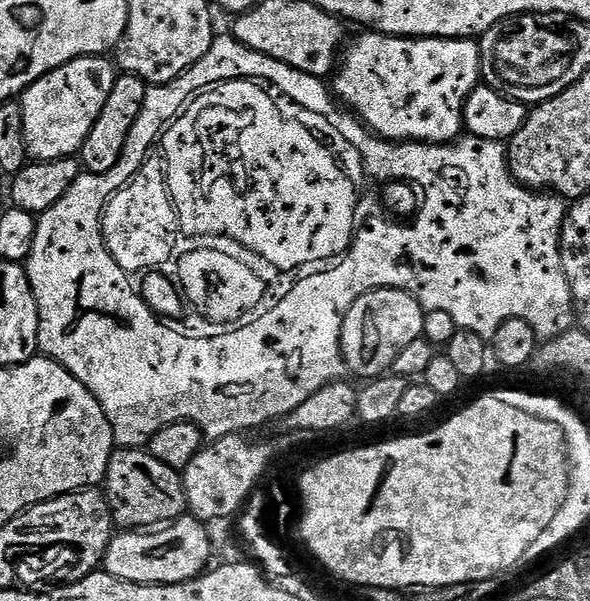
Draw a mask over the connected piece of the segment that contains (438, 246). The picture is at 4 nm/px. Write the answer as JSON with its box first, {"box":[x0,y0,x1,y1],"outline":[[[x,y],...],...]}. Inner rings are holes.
{"box":[26,33,573,448],"outline":[[[231,33],[217,34],[213,38],[210,49],[206,49],[202,58],[193,67],[181,73],[174,82],[149,86],[146,101],[142,105],[142,113],[138,117],[138,121],[134,121],[134,129],[130,133],[124,156],[118,161],[118,165],[114,165],[114,169],[110,169],[110,173],[105,175],[82,173],[74,181],[74,185],[70,185],[70,189],[66,189],[62,201],[58,201],[50,209],[46,209],[43,215],[37,218],[34,245],[26,260],[26,270],[34,293],[34,301],[38,305],[39,350],[55,363],[61,363],[75,379],[82,381],[82,385],[86,385],[86,389],[90,389],[90,393],[102,405],[102,409],[110,421],[112,438],[117,448],[143,448],[150,443],[159,430],[172,423],[194,423],[203,432],[203,438],[208,441],[215,441],[227,435],[248,433],[251,432],[248,431],[251,427],[272,423],[275,419],[282,418],[283,415],[284,418],[291,416],[292,412],[298,409],[298,405],[302,405],[310,397],[314,397],[314,393],[345,378],[346,368],[340,342],[346,313],[352,308],[358,297],[383,287],[396,287],[400,291],[413,293],[424,291],[422,306],[425,311],[442,309],[445,313],[455,315],[459,330],[473,331],[487,340],[491,340],[492,335],[498,333],[500,326],[511,319],[526,321],[526,325],[530,325],[530,329],[534,329],[536,338],[540,341],[547,341],[573,330],[572,290],[570,281],[566,281],[560,252],[560,231],[564,228],[565,214],[566,203],[561,196],[534,191],[521,187],[517,183],[508,167],[508,153],[505,144],[471,137],[461,137],[451,143],[385,141],[369,131],[355,115],[338,105],[335,94],[321,76],[302,73],[291,67],[289,63],[283,63],[274,57],[266,57],[239,43],[236,36]],[[280,103],[284,103],[285,111]],[[158,133],[164,133],[160,142],[165,146],[162,163],[166,168],[168,195],[172,198],[173,205],[176,206],[176,215],[180,218],[181,229],[188,235],[222,235],[241,243],[249,253],[264,255],[262,271],[254,271],[251,264],[244,264],[236,255],[218,256],[214,251],[192,251],[181,261],[180,287],[184,290],[185,297],[192,299],[195,295],[202,294],[204,290],[212,291],[215,287],[220,287],[221,316],[194,313],[183,321],[167,323],[161,316],[151,315],[149,311],[144,311],[144,307],[140,307],[142,301],[136,299],[136,295],[132,295],[132,291],[128,291],[128,283],[124,283],[124,275],[120,275],[120,271],[116,271],[118,261],[115,254],[104,255],[104,250],[110,246],[110,243],[101,236],[100,227],[96,223],[96,219],[99,218],[97,211],[110,202],[113,195],[120,192],[122,184],[136,171],[137,165],[145,163],[146,153],[153,150],[152,139],[156,139]],[[350,255],[352,255],[352,275],[337,275],[340,267],[349,261]],[[266,263],[272,267],[272,281],[270,281],[272,285],[268,283],[266,287],[254,287],[254,275],[266,275]],[[218,266],[225,266],[232,271],[218,271]],[[320,275],[334,276],[330,284],[340,283],[340,287],[320,287],[320,283],[309,282],[312,278],[320,278]],[[251,295],[256,297],[256,320],[253,323],[248,323],[245,327],[235,328],[233,326],[223,336],[216,335],[216,331],[212,331],[212,335],[208,335],[208,331],[196,331],[196,323],[218,325],[222,321],[228,323],[230,319],[246,318],[252,311]],[[172,331],[188,331],[188,335],[184,335],[184,339],[180,339],[180,335],[172,335]]]}

